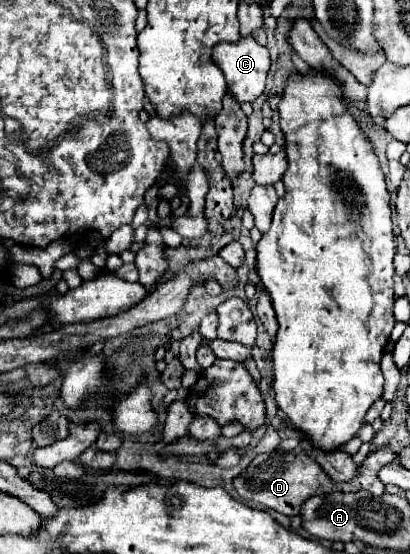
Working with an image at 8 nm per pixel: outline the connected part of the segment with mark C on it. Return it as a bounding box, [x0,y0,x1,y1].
[213,38,269,104]

